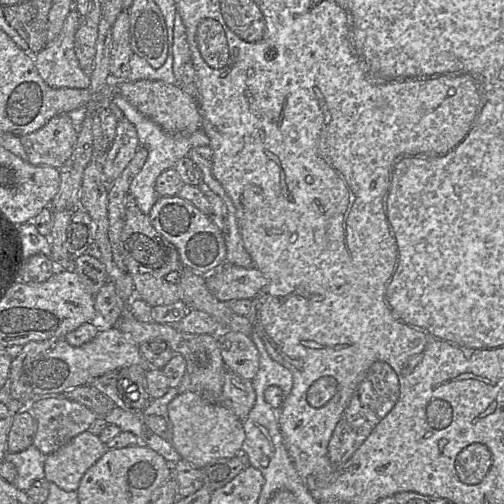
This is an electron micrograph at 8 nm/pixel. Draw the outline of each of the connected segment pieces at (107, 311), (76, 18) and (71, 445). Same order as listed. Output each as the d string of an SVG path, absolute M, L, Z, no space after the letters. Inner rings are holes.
M108 280L95 295L97 317L91 323L99 329L116 327L124 308L124 302L118 295L115 285Z
M73 8L57 38L37 53L36 69L51 88L90 87L90 78L82 71L74 50L75 33L84 20Z
M89 431L82 432L56 452L47 455L45 479L64 491L76 491L85 472L107 451L105 443Z

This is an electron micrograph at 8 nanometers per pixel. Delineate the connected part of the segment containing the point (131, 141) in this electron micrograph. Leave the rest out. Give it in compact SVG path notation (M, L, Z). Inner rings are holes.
M126 118L117 124L115 138L102 158L102 172L106 182L112 184L133 159L139 148L135 126Z

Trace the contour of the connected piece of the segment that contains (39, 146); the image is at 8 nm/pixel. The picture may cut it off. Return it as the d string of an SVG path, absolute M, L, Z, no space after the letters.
M62 113L40 129L21 137L21 142L30 164L59 169L71 156L77 138L71 118L68 113Z

